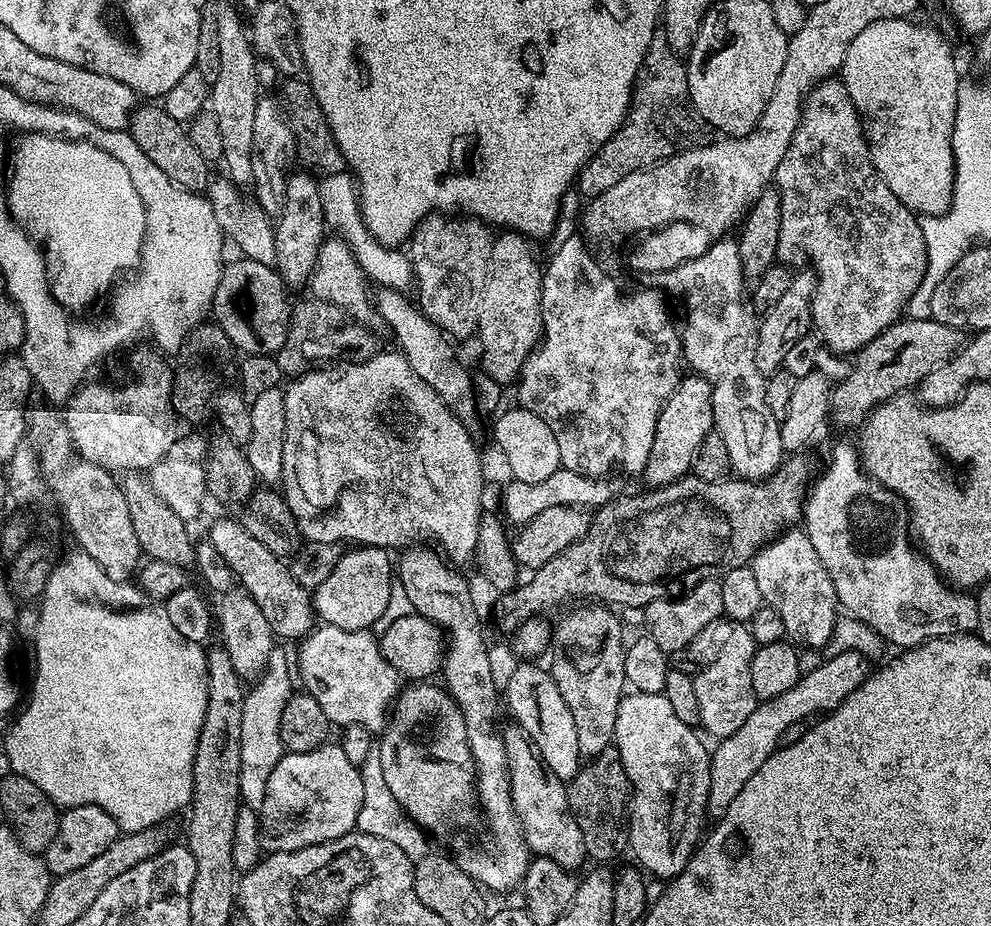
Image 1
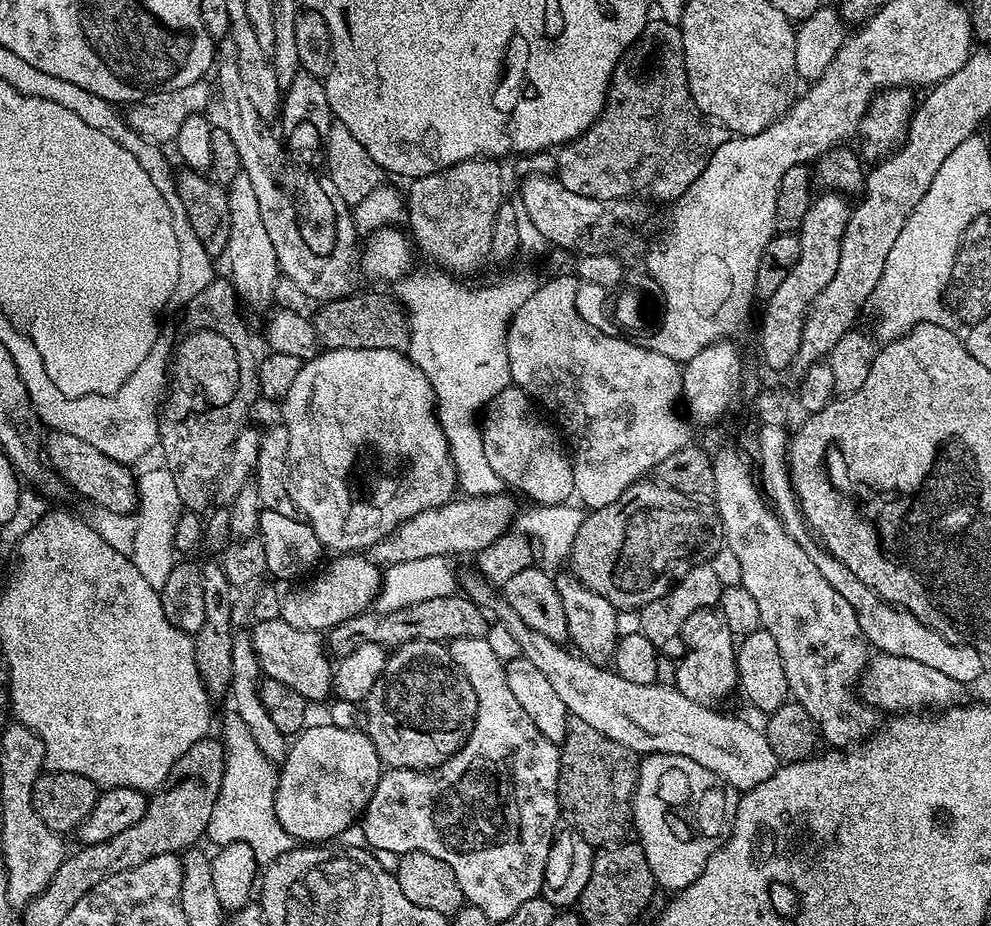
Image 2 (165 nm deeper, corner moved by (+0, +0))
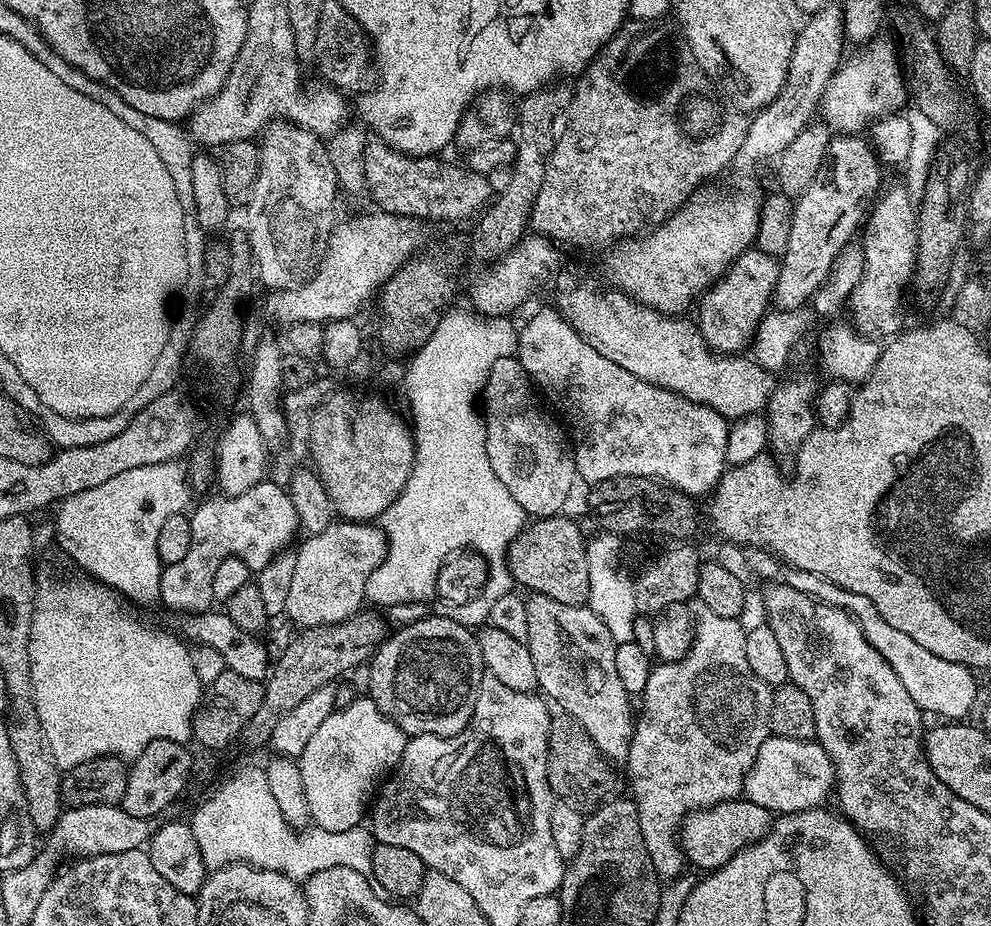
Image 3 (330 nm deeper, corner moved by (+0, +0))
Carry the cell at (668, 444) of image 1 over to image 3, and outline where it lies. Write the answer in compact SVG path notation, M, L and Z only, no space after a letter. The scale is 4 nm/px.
M753 246L743 252L727 268L724 275L699 297L698 327L702 338L712 351L740 354L755 341L756 327L764 319L776 295L779 274L780 260L765 252L759 252Z

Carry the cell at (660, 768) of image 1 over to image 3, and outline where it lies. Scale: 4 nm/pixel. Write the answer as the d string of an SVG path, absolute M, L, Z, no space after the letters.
M746 798L727 800L702 812L693 812L684 817L680 825L678 839L684 859L689 865L703 870L721 868L734 854L738 854L746 846L758 842L772 829L773 813L762 806L750 802Z

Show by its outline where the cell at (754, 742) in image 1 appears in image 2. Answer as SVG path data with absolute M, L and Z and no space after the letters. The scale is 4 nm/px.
M885 652L869 659L858 681L860 699L878 710L885 708L888 714L896 714L901 710L940 710L953 702L963 701L964 692L965 685L954 682L954 678L946 678L946 674L932 669L931 666Z

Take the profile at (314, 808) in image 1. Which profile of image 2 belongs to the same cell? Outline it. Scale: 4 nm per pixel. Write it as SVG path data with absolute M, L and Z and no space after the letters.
M329 722L314 724L305 727L291 741L288 757L278 768L274 810L286 834L290 834L296 842L332 842L347 828L353 827L363 817L364 808L378 786L382 771L378 750L374 750L367 731L356 728L339 729Z

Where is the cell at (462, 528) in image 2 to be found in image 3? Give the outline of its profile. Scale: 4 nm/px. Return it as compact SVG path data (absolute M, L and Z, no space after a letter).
M334 520L321 534L308 536L305 541L294 554L294 577L286 598L287 619L305 629L331 627L355 616L365 603L367 579L384 564L388 553L383 529L368 522Z

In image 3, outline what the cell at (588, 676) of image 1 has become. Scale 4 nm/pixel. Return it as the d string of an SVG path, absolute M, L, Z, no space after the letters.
M567 515L545 516L531 521L532 525L521 527L520 533L512 539L508 546L508 569L513 581L524 588L529 588L529 593L554 598L558 602L567 604L587 605L590 594L590 577L587 569L586 536L580 533L580 528L572 520L567 520Z

